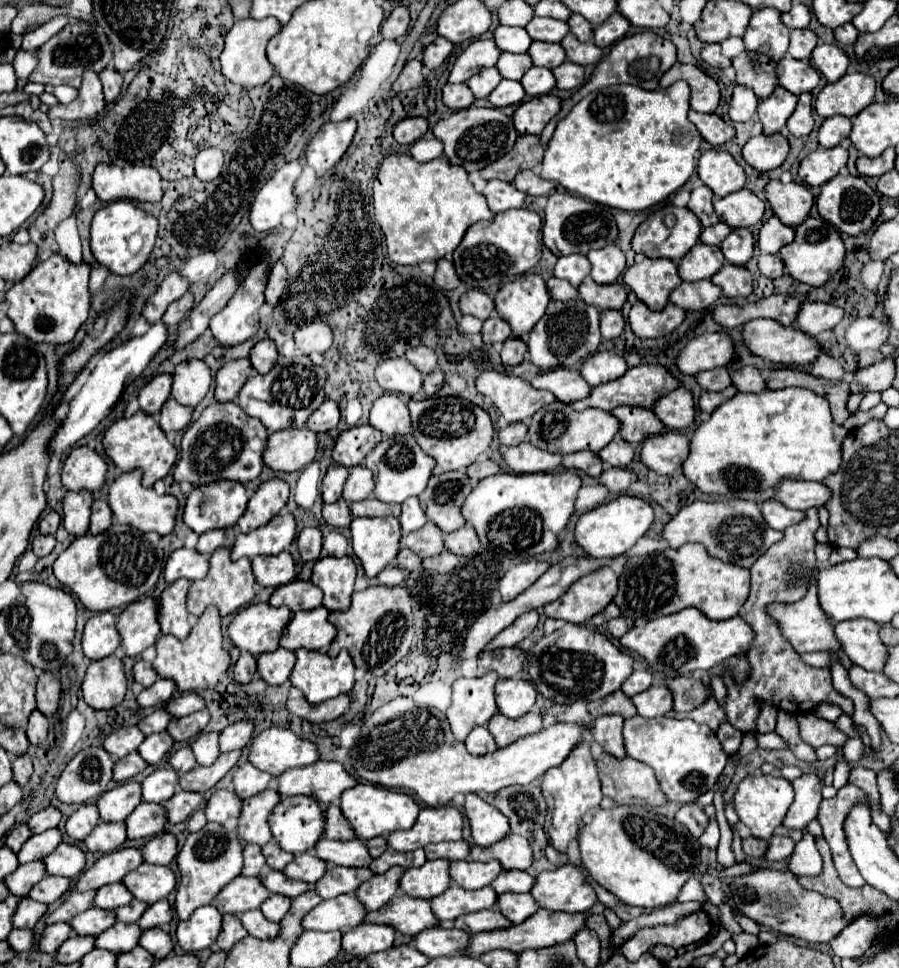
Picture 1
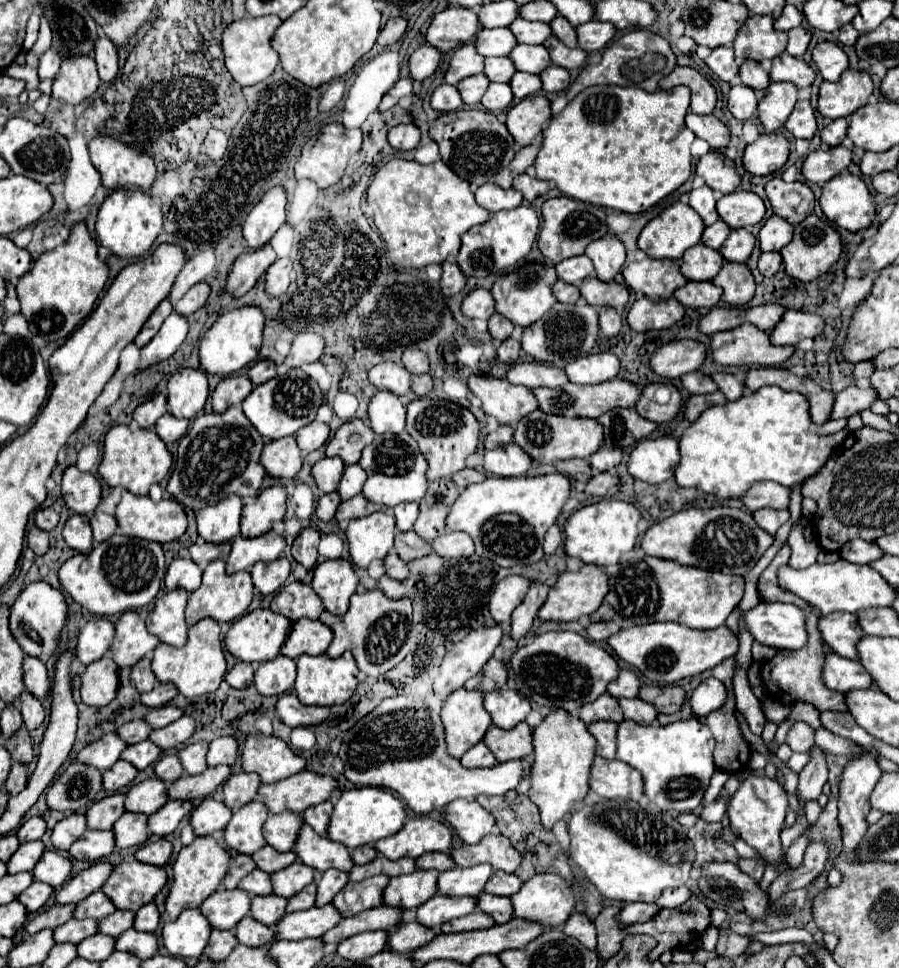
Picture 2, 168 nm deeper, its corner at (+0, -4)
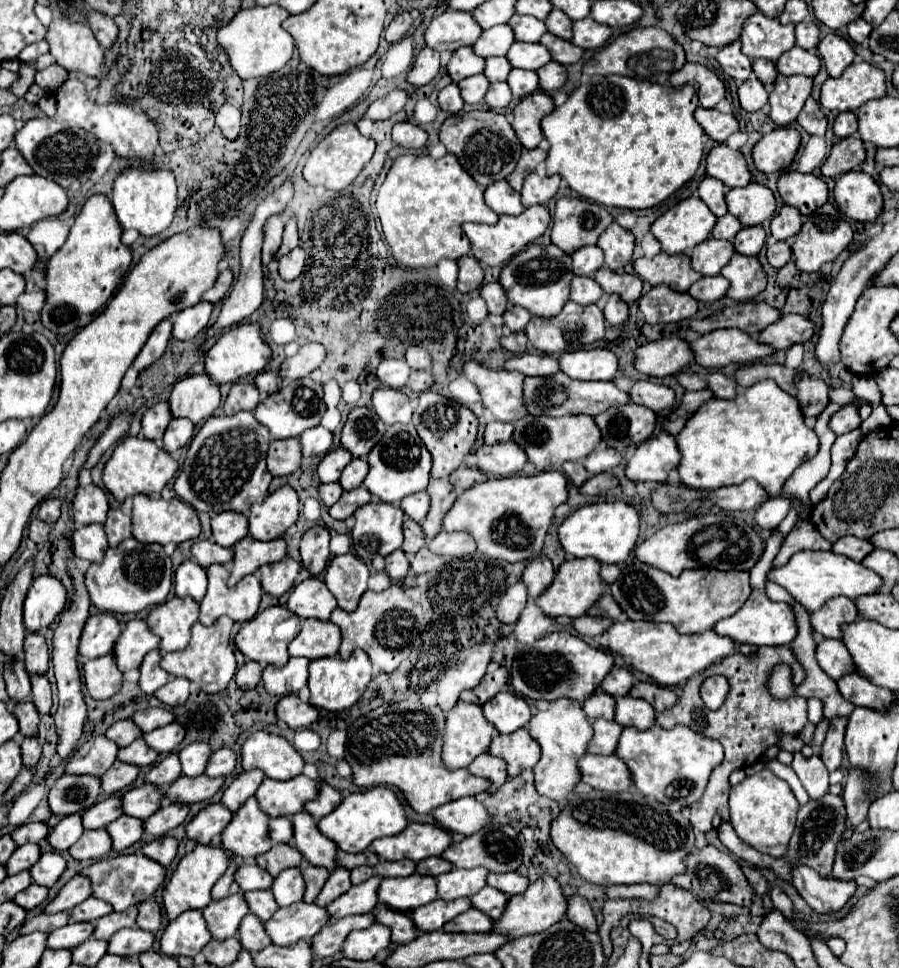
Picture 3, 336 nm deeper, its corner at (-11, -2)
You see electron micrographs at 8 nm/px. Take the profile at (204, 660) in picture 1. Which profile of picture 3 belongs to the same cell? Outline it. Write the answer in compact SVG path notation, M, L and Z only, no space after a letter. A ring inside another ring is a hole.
M225 616L215 620L215 624L211 624L211 626L203 626L201 622L195 622L193 636L191 636L191 642L187 644L187 648L165 654L161 658L161 666L171 676L183 676L183 678L199 684L203 692L225 690L237 670L235 654L231 648L231 628L233 628L233 620L225 618Z

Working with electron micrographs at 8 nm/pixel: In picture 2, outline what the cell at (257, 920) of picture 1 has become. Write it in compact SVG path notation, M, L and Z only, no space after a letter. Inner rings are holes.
M246 916L236 926L236 938L244 946L258 948L258 946L266 946L268 942L272 942L274 932L272 932L272 928L258 924L252 916Z

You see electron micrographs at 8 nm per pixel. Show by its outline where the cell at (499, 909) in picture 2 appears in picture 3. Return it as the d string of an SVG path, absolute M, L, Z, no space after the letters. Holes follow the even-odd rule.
M485 886L483 890L479 890L477 894L471 896L471 902L477 910L485 912L491 920L499 920L501 914L505 912L505 906L509 902L507 894L501 894L497 888Z

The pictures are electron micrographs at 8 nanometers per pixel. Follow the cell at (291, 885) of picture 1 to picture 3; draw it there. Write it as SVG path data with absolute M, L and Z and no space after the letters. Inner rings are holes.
M241 862L237 870L237 884L243 892L249 890L261 890L273 886L273 876L265 870L261 870L255 862Z

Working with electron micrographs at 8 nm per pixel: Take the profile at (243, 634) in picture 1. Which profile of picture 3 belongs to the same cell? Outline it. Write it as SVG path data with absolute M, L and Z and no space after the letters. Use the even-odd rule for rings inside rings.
M271 606L241 626L239 634L235 636L235 646L249 660L285 666L285 662L289 660L287 646L299 634L299 630L301 630L301 618L297 614L289 612L283 606Z

